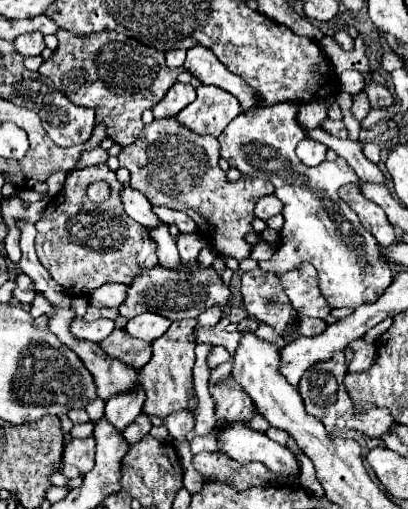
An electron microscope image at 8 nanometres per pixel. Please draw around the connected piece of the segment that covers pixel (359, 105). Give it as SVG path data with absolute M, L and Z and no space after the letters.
M362 91L360 95L356 95L356 97L354 97L352 113L354 113L354 117L356 117L358 121L362 121L362 119L368 115L368 111L370 111L370 103L368 103L368 97L366 97L366 93Z

